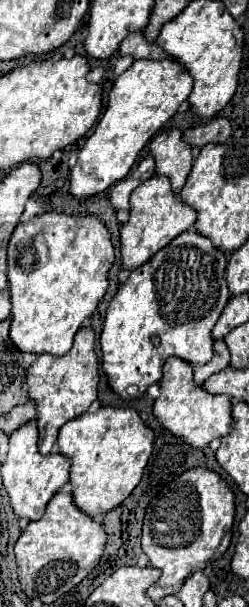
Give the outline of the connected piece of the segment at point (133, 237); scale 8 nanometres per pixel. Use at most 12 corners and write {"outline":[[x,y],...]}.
{"outline":[[168,176],[130,196],[120,230],[124,268],[148,262],[192,228],[196,210],[180,202]]}

